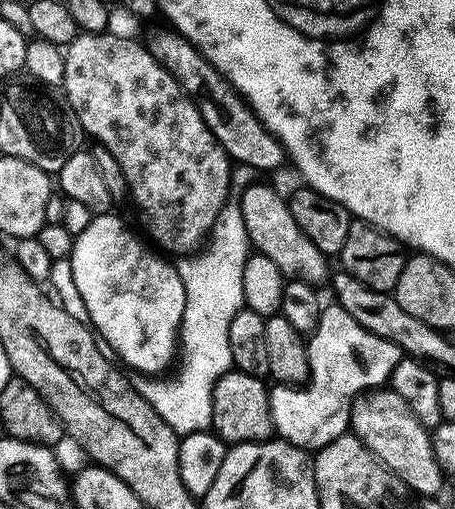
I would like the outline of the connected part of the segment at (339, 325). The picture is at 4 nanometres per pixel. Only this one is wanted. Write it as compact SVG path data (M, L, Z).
M331 302L319 314L318 335L335 336L335 348L318 348L313 342L307 344L307 370L309 379L305 386L275 386L270 389L271 420L275 423L275 432L294 448L318 450L333 442L348 431L351 422L351 406L359 393L378 389L390 381L393 370L401 358L397 345L365 330L344 310L340 304Z

